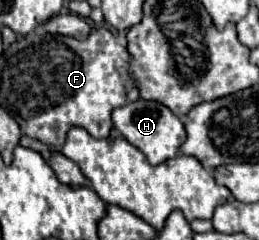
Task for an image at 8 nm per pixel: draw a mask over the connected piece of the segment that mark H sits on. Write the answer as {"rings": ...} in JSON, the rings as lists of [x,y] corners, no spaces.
{"rings":[[[138,99],[134,103],[126,103],[124,107],[114,109],[112,121],[114,121],[114,127],[122,133],[122,137],[146,155],[150,165],[158,165],[170,157],[176,157],[180,151],[180,145],[186,141],[186,129],[182,121],[166,105],[156,101]]]}

